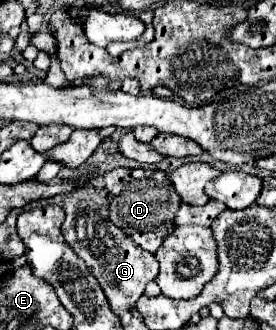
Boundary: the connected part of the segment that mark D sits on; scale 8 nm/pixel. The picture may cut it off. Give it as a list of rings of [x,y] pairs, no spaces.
[[[116,167],[104,173],[104,185],[110,193],[110,219],[142,249],[156,253],[164,237],[174,229],[174,213],[180,207],[168,175],[158,169],[124,169]]]

